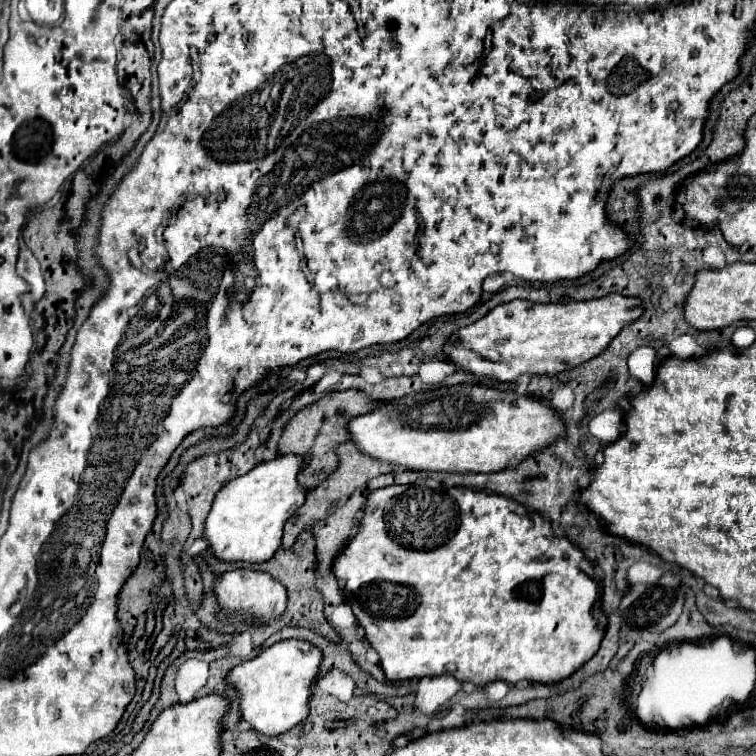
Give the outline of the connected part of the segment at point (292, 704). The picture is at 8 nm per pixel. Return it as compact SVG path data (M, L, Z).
M282 640L256 658L234 666L234 670L226 674L226 684L236 692L242 722L248 722L252 730L266 736L278 736L302 722L308 714L310 684L316 678L320 658L322 652L310 642Z

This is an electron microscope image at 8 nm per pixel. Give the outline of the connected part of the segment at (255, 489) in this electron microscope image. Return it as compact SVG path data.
M278 456L270 462L254 466L248 474L228 480L216 494L212 510L204 522L204 540L208 540L208 550L212 550L216 560L222 562L266 562L280 548L280 538L286 520L302 506L306 500L306 490L298 488L296 474L302 462L298 456Z

